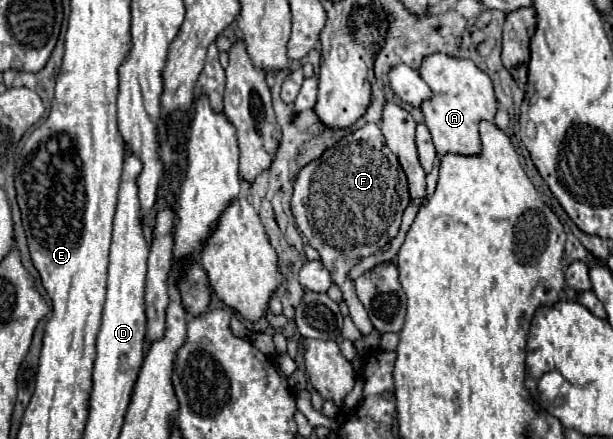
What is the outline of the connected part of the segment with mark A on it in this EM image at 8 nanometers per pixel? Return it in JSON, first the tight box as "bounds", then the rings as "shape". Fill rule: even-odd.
{"bounds":[420,53,498,155],"shape":[[[444,53],[424,57],[420,65],[420,77],[432,89],[432,99],[422,103],[420,109],[424,113],[424,121],[430,129],[438,155],[480,155],[482,147],[478,125],[482,121],[494,121],[498,109],[490,77],[482,73],[470,59],[456,59]]]}

